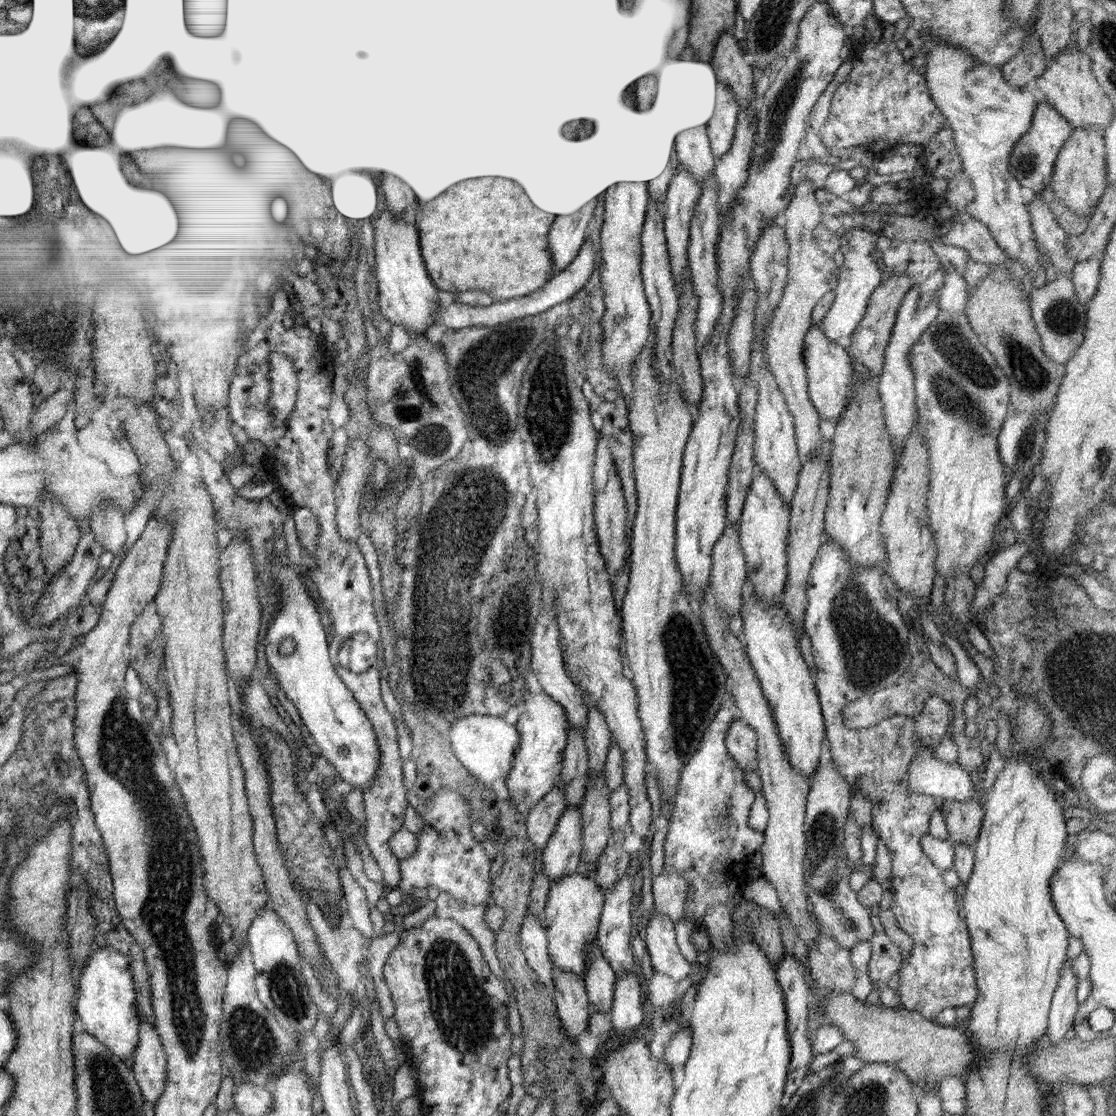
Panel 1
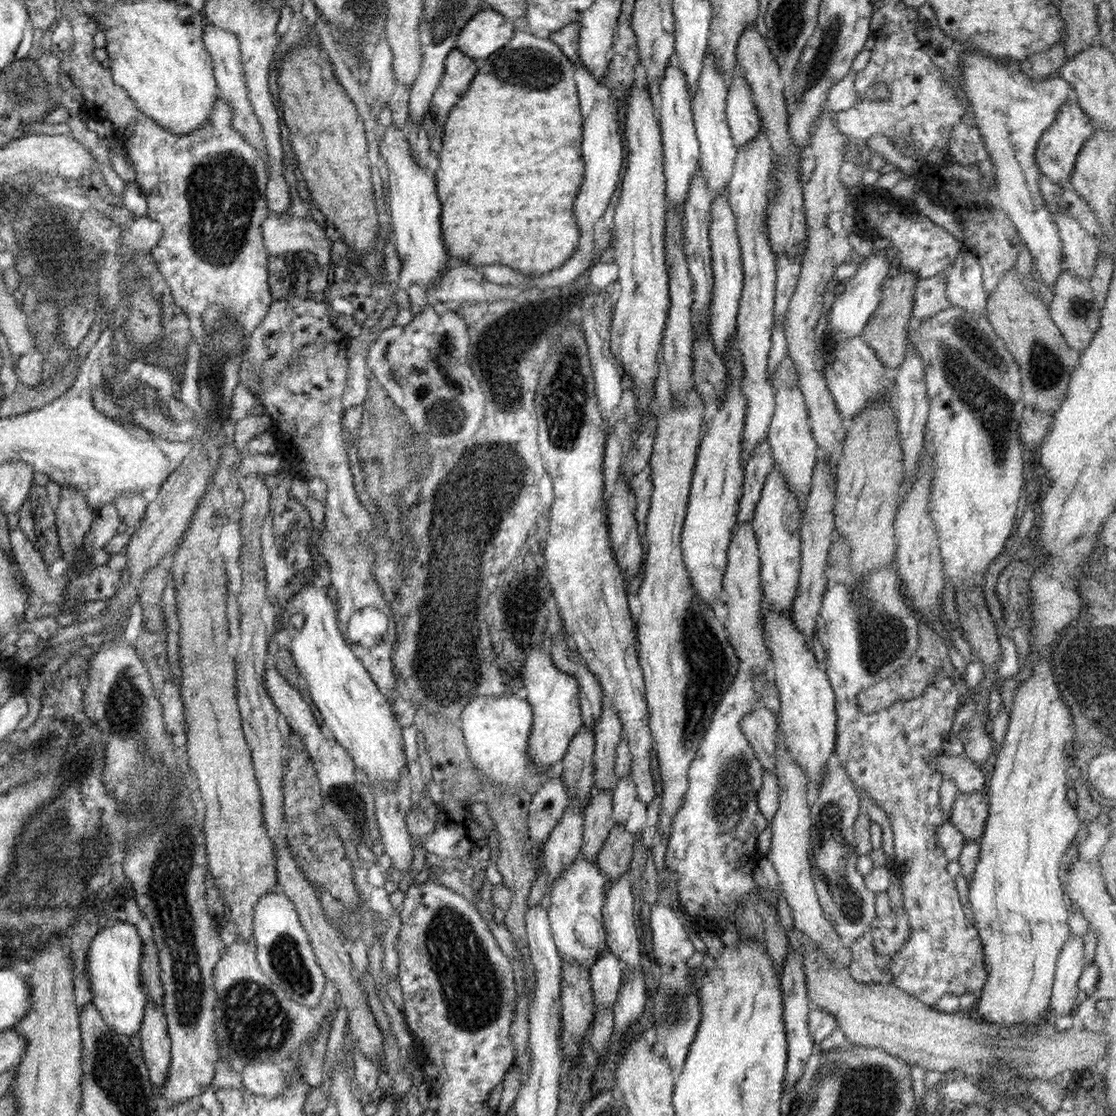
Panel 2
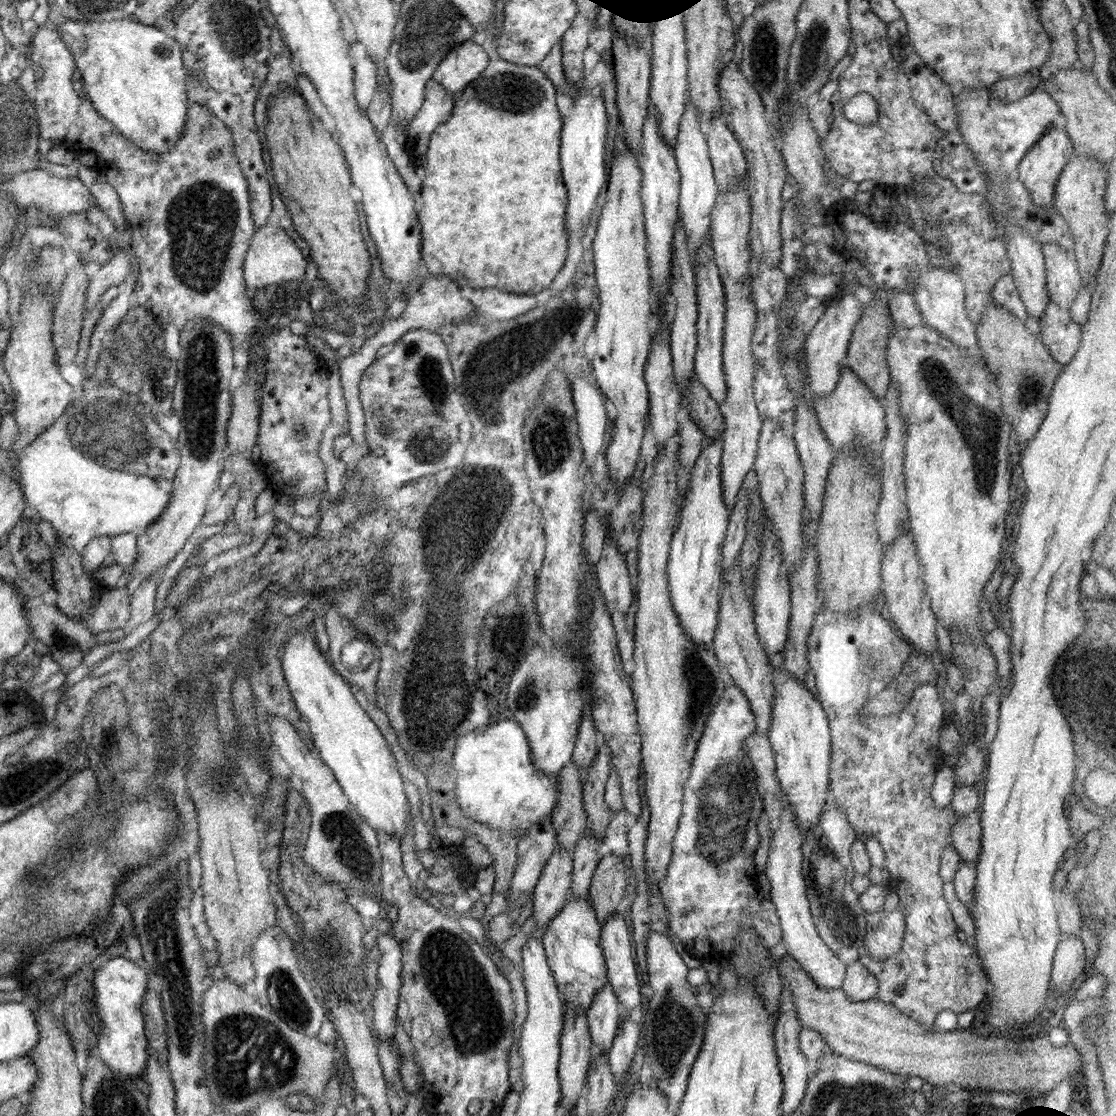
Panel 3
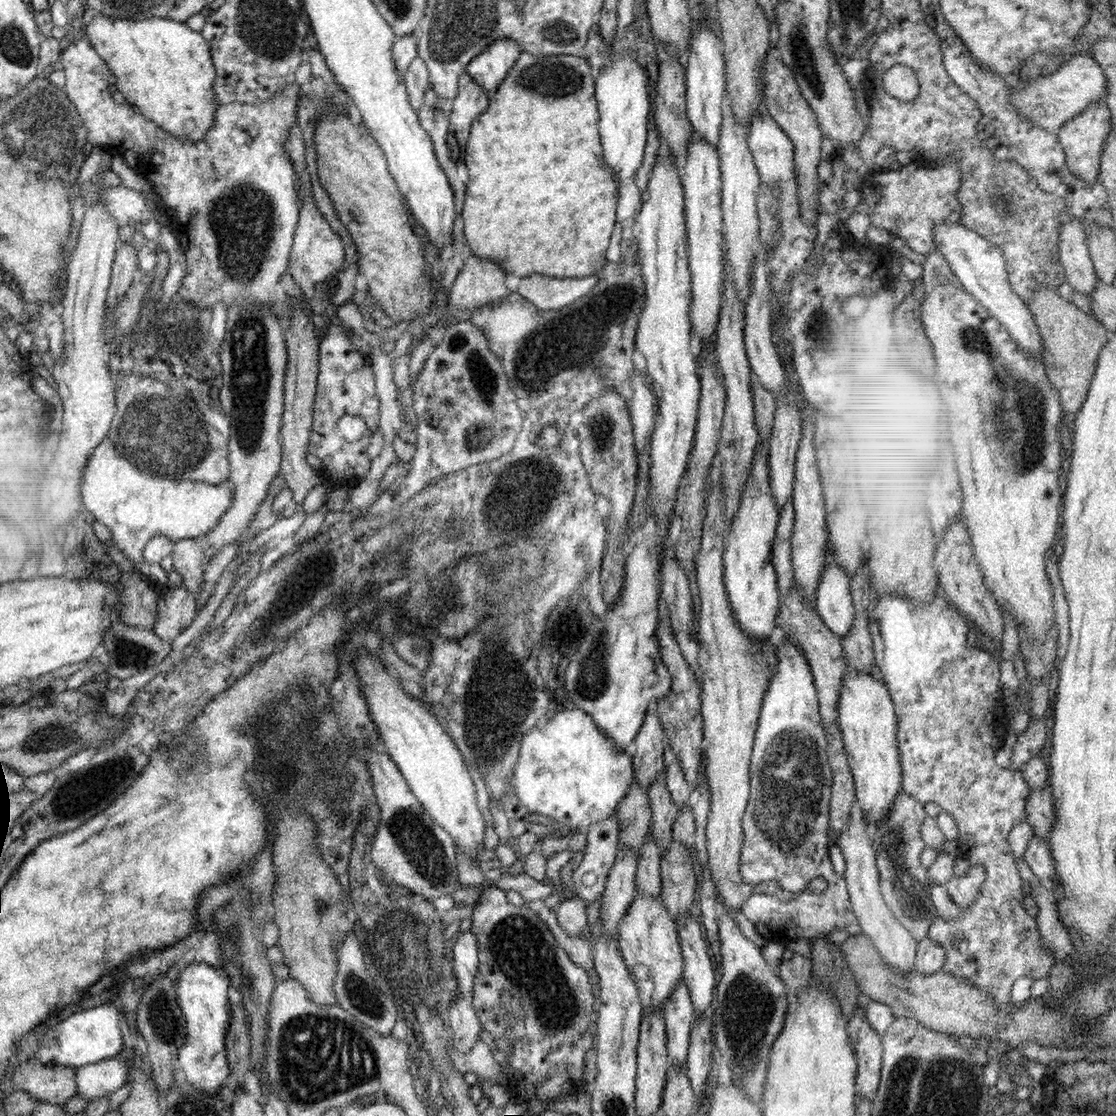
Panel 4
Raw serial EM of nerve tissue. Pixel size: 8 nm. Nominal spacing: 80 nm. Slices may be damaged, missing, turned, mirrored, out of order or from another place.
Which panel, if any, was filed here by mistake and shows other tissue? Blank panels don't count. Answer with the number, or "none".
none

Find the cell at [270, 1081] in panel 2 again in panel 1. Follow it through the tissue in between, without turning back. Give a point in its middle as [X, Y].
[255, 1101]

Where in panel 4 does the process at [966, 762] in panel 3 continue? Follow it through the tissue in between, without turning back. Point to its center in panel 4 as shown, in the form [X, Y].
[1030, 745]

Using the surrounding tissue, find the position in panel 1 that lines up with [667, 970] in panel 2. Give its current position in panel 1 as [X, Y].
[664, 991]

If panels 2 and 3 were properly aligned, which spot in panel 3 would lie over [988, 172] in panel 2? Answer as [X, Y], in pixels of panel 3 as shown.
[968, 186]

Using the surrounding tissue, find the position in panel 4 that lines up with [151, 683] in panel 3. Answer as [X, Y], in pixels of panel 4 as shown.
[212, 684]

